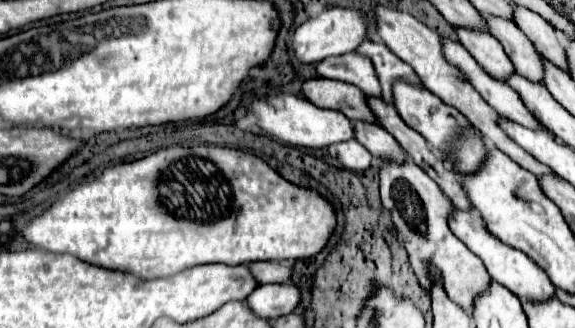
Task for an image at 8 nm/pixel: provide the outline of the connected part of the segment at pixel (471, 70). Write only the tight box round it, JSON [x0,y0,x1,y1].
[441,36,539,128]

